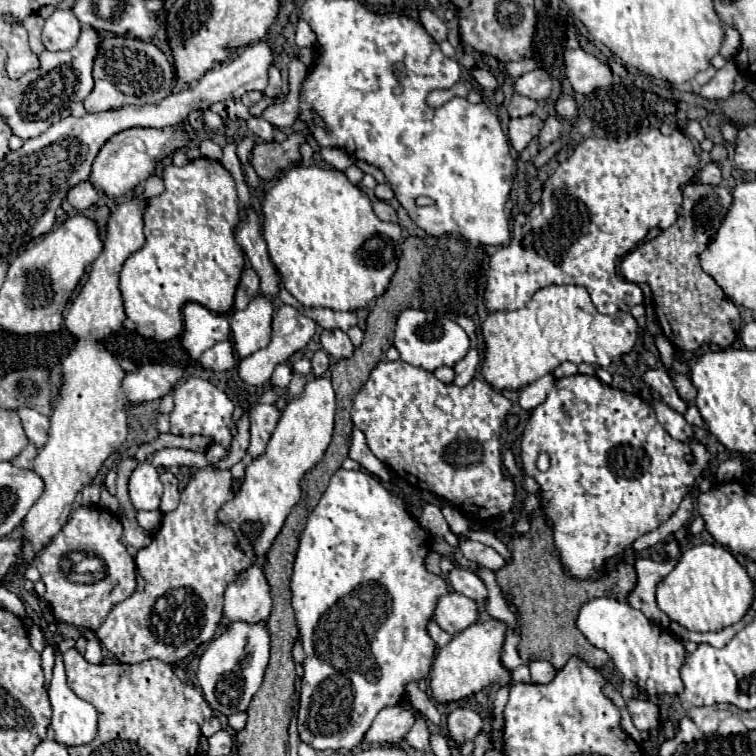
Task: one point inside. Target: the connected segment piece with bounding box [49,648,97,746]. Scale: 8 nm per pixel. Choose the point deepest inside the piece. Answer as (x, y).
(75, 721)

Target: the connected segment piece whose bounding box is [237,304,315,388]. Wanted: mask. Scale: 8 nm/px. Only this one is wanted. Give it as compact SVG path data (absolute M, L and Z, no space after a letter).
M281 304L281 306L277 308L275 316L273 316L273 334L271 334L269 346L265 346L263 350L253 352L251 356L247 356L247 358L243 358L243 360L239 362L239 368L237 368L239 378L241 378L247 386L253 386L253 388L265 386L267 380L269 380L271 374L273 374L273 368L275 368L277 364L281 364L281 362L289 360L291 354L295 354L297 350L305 348L305 346L309 344L309 340L313 338L313 334L315 334L315 322L313 322L311 318L303 316L303 314L297 312L293 306Z

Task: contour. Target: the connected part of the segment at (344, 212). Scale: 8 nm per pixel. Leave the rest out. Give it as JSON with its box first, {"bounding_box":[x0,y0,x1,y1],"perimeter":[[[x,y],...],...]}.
{"bounding_box":[261,166,401,310],"perimeter":[[[295,166],[261,202],[261,234],[283,286],[305,308],[357,310],[381,296],[397,270],[401,228],[375,216],[371,200],[339,170]]]}

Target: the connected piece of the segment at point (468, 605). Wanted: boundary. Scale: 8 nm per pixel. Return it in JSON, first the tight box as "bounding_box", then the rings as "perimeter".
{"bounding_box":[433,592,477,634],"perimeter":[[[449,592],[439,598],[433,620],[447,634],[457,634],[477,622],[477,604],[475,604],[475,600],[471,600],[463,594]]]}

